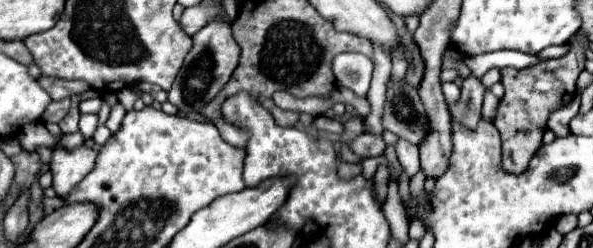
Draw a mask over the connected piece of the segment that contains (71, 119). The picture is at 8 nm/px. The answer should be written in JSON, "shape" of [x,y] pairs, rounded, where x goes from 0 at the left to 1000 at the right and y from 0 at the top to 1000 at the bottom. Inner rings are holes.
{"shape":[[[123,387],[123,419],[120,419],[120,444],[116,444],[116,460],[103,484],[103,524],[106,524],[106,540],[116,540],[116,532],[130,532],[133,516],[130,516],[130,500],[133,500],[133,444],[130,444],[130,419],[133,419],[133,403],[126,403],[130,387]]]}

